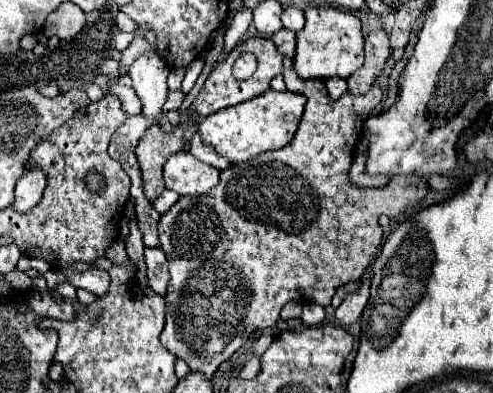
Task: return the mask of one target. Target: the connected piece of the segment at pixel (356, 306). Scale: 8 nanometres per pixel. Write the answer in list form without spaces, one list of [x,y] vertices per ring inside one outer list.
[[[367,272],[363,278],[361,278],[361,284],[355,292],[347,294],[345,300],[341,302],[341,306],[335,310],[335,316],[337,320],[343,324],[343,326],[349,326],[353,322],[359,320],[367,300],[369,300],[369,282],[371,282],[371,274]]]

